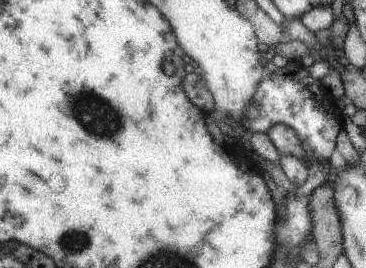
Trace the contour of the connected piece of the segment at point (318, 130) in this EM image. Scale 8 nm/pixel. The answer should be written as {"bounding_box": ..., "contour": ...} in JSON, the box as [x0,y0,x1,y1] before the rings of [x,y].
{"bounding_box":[243,60,345,172],"contour":[[[292,60],[285,66],[275,65],[258,85],[258,92],[243,120],[244,128],[250,132],[260,131],[279,123],[294,127],[307,148],[309,160],[306,162],[314,172],[318,166],[328,164],[338,148],[338,136],[345,130],[345,115],[338,108],[337,98],[326,88],[300,60]]]}

